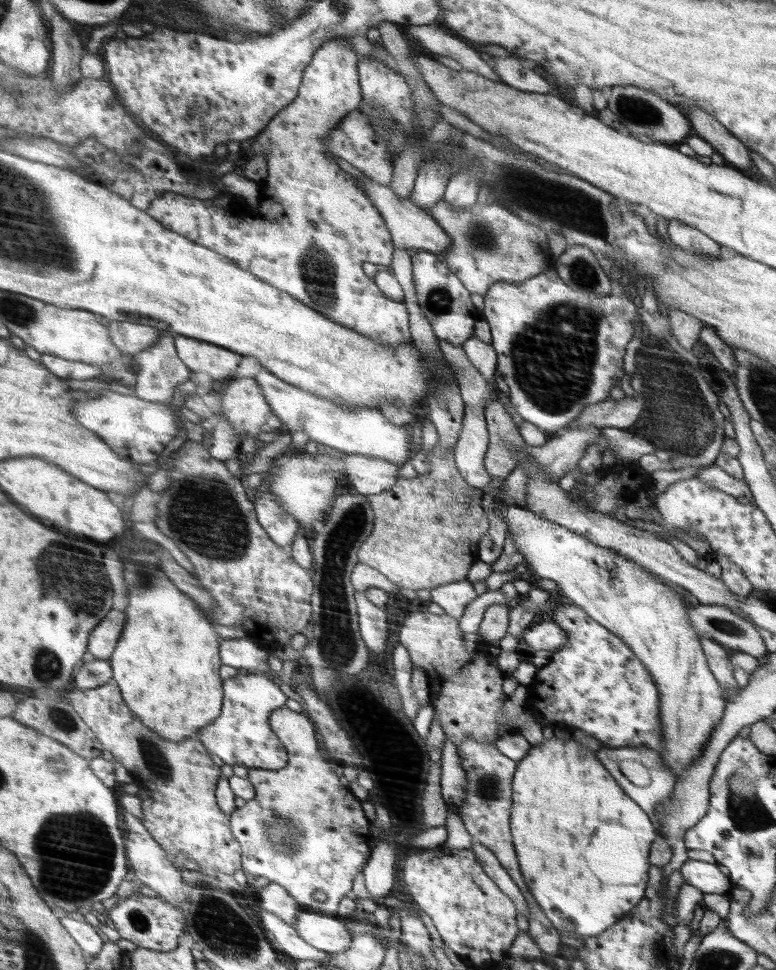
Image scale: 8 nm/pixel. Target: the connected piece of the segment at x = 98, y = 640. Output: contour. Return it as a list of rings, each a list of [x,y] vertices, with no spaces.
[[[122,609],[110,611],[90,635],[90,659],[107,660],[120,642],[124,624],[128,618]]]

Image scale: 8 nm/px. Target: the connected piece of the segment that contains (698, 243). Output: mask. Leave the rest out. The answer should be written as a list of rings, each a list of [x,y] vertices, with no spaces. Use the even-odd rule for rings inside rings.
[[[672,218],[668,220],[667,229],[668,238],[682,250],[702,258],[718,258],[721,245],[697,228]]]

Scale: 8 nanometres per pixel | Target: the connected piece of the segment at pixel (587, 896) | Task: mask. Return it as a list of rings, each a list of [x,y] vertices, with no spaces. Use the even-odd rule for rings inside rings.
[[[556,737],[544,739],[540,744],[532,745],[528,755],[520,762],[513,775],[513,810],[512,833],[514,848],[521,866],[521,874],[525,877],[528,890],[533,899],[545,912],[546,918],[560,934],[575,938],[594,938],[606,929],[622,920],[626,912],[630,912],[645,896],[648,888],[648,874],[642,878],[642,886],[637,884],[602,884],[600,878],[588,868],[584,860],[584,850],[596,832],[596,822],[602,826],[604,822],[620,822],[632,830],[636,836],[636,844],[640,850],[642,864],[648,872],[648,850],[656,838],[654,824],[648,818],[649,812],[633,799],[630,800],[616,780],[610,776],[609,769],[600,764],[601,760],[590,752],[586,746],[571,738],[559,740]]]

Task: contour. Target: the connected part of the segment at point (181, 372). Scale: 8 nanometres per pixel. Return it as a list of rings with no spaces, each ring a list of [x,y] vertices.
[[[164,331],[164,333],[165,335],[160,336],[160,342],[154,343],[152,347],[148,347],[134,356],[136,363],[133,364],[133,368],[138,373],[134,394],[141,397],[142,400],[158,403],[172,401],[174,389],[184,381],[188,381],[190,377],[191,370],[177,355],[175,336],[169,331]]]

